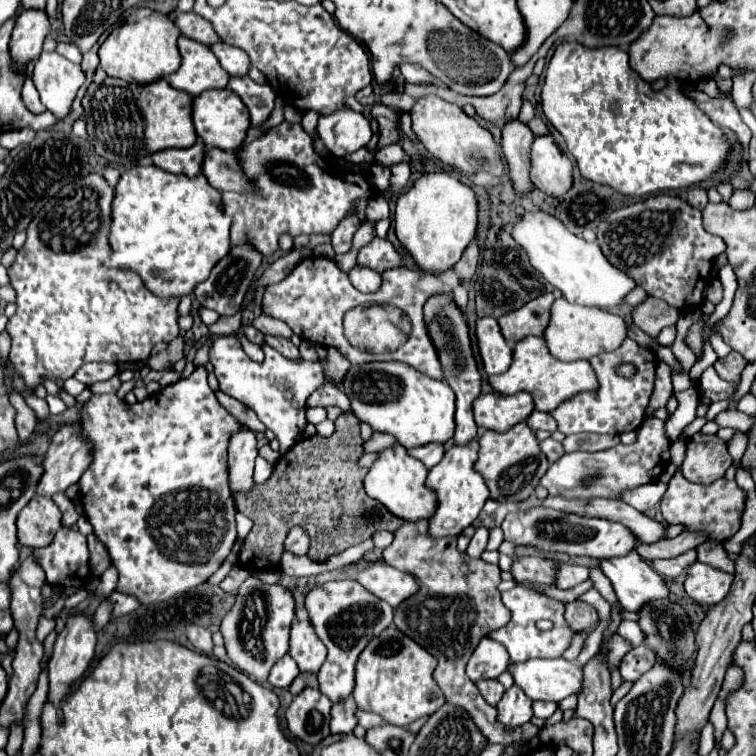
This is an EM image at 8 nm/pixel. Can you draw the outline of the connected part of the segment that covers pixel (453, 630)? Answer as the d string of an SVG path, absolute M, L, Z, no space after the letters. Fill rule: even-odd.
M425 519L417 523L403 523L393 535L393 543L383 551L385 563L411 573L419 583L419 593L395 609L395 625L437 657L435 683L443 691L447 703L469 711L477 729L489 743L511 745L515 741L533 739L539 733L539 727L531 721L511 733L505 733L497 723L497 709L481 697L475 683L465 673L465 665L483 635L509 621L509 611L501 603L501 595L497 591L497 585L501 583L501 567L461 553L457 549L457 537L431 539L427 535Z

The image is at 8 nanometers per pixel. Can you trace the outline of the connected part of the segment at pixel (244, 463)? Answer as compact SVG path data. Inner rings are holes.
M243 429L229 441L229 487L235 493L249 493L253 489L253 463L257 457L255 433Z

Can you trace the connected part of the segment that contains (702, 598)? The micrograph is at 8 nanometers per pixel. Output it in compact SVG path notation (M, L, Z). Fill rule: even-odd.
M697 561L691 567L687 567L685 591L695 603L713 607L727 597L731 589L731 581L733 581L733 575L727 575L719 569L713 569Z

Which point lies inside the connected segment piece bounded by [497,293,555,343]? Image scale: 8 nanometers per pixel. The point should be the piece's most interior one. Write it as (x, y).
(532, 319)

